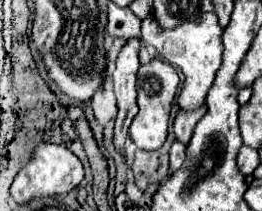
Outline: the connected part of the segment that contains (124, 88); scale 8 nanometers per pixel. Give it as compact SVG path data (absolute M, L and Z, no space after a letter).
M128 39L128 43L122 47L118 61L116 61L116 71L114 71L114 91L116 91L116 101L118 101L118 115L116 115L116 127L114 127L114 147L122 153L124 151L124 141L128 139L128 127L138 113L136 105L136 71L140 67L138 61L138 49L140 43L136 39Z

